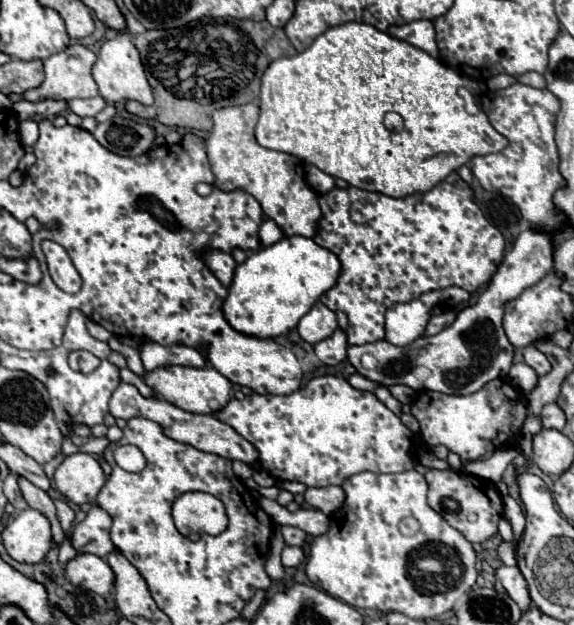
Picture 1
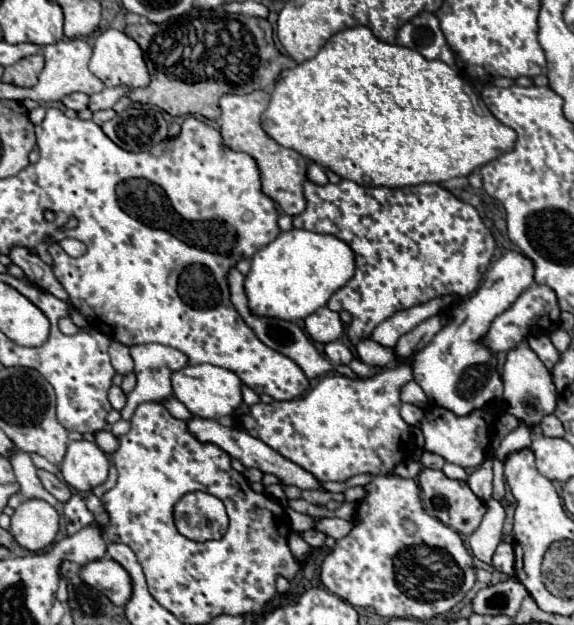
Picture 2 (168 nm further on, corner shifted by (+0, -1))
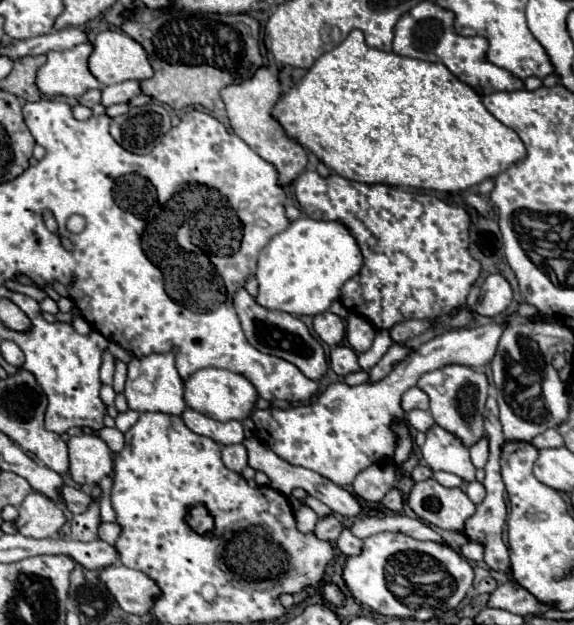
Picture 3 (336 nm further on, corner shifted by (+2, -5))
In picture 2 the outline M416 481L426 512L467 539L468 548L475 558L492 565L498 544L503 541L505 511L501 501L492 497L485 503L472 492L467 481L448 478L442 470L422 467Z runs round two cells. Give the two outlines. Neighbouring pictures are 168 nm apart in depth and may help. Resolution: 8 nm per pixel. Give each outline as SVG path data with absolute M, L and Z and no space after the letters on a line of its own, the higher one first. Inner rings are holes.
M425 467L421 468L416 481L421 489L421 500L428 514L456 530L464 539L470 537L478 529L487 508L485 502L472 492L467 481L448 478L442 470Z
M494 497L485 504L486 513L478 529L467 538L467 544L475 558L492 565L498 544L503 541L502 526L505 523L505 511L501 501Z

